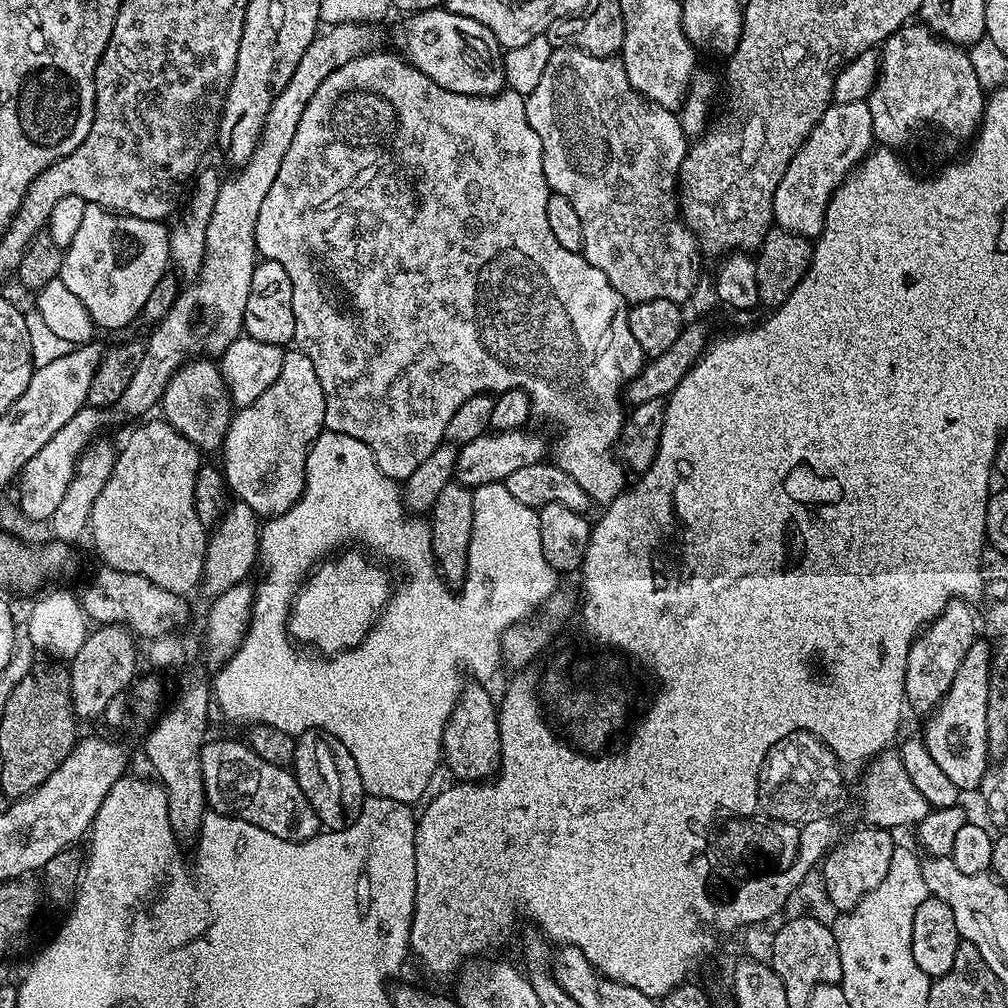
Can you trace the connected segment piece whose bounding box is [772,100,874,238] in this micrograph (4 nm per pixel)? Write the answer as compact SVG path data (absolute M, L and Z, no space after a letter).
M868 101L829 104L798 154L794 154L794 158L786 166L786 174L782 174L778 190L774 190L772 218L775 227L779 231L793 232L794 235L805 238L819 236L824 228L824 211L828 209L828 199L873 148Z

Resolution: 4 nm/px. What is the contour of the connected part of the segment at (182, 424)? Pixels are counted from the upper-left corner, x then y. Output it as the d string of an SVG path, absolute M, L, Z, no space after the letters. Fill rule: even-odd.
M192 358L181 365L169 380L162 401L163 419L169 426L178 430L197 449L219 449L224 442L234 415L234 405L228 396L228 387L222 378L219 367L208 358Z

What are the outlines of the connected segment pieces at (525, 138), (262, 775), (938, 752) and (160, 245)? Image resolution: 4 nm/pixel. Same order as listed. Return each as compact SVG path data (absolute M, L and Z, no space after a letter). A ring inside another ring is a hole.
M369 54L360 56L354 62L346 62L346 66L334 70L334 74L327 76L322 82L322 86L318 86L318 90L314 90L310 102L306 102L306 110L302 110L302 122L298 122L298 131L294 133L294 142L290 142L290 150L286 150L286 158L282 158L282 170L278 170L278 178L274 178L274 186L270 186L270 194L266 194L266 199L262 201L262 210L258 210L256 250L263 259L278 262L282 266L282 270L286 270L286 275L290 277L292 305L296 319L296 329L292 338L299 352L306 354L306 358L310 358L310 362L314 362L314 374L318 374L318 382L322 382L322 394L326 402L325 429L338 434L350 434L350 438L358 438L358 442L366 442L366 446L370 446L376 459L376 465L382 470L382 474L386 474L394 481L403 482L408 480L410 474L414 474L414 470L418 470L418 466L422 466L422 462L426 462L428 457L430 451L428 416L447 418L456 413L458 406L462 406L462 402L470 402L470 398L475 396L499 394L506 390L522 390L530 398L533 417L537 421L539 419L545 420L546 423L560 428L560 437L557 438L556 444L554 440L555 464L562 470L566 470L566 474L570 474L570 478L574 478L574 482L578 482L578 486L582 486L582 490L586 490L589 501L596 503L597 500L600 506L607 506L612 500L618 498L626 487L626 481L624 481L626 469L614 451L620 438L620 432L624 429L624 417L626 415L626 404L622 399L622 393L627 389L628 383L644 369L646 357L642 346L638 346L638 342L634 342L634 334L630 334L629 305L622 298L622 294L618 294L618 290L614 290L614 286L610 286L610 278L606 278L606 274L602 274L602 270L598 270L598 266L590 266L590 262L580 252L565 250L555 240L554 234L550 230L550 221L546 218L546 202L550 195L550 189L542 166L542 142L538 138L538 134L534 134L534 130L526 118L525 97L518 95L517 92L507 90L501 90L494 96L454 94L450 90L438 86L438 82L426 78L426 74L422 74L422 70L418 70L399 55L396 55L397 57L380 55Z
M208 740L200 751L200 761L205 801L211 811L241 816L244 821L283 841L304 843L320 834L320 820L295 775L262 758L251 745L234 740Z
M978 638L966 650L962 666L950 684L950 690L942 698L935 712L927 717L928 725L924 728L922 739L926 750L930 750L937 764L962 790L979 789L982 778L990 766L986 750L986 701L990 694L990 662L992 645L983 638Z
M89 206L86 214L82 214L82 222L78 225L78 234L74 234L74 242L70 242L64 254L62 270L58 277L62 283L88 308L93 325L100 328L124 328L135 316L139 317L146 306L146 298L154 294L154 286L165 276L170 268L168 251L167 223L159 220L143 220L133 216L125 216L118 212L109 212L106 208Z

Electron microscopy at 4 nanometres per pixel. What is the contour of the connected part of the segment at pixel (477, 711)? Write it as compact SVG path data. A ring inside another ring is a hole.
M482 684L467 685L447 725L443 729L442 754L445 767L463 783L481 783L495 777L500 770L501 736L499 709L495 697Z

